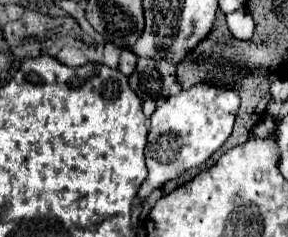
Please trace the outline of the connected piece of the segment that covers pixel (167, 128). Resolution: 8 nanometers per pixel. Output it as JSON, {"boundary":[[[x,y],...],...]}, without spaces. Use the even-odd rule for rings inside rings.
{"boundary":[[[196,85],[188,91],[178,91],[158,105],[150,117],[148,145],[144,149],[148,177],[136,195],[138,205],[142,207],[148,195],[158,191],[166,181],[184,175],[192,167],[204,165],[230,137],[238,107],[240,99],[234,91],[218,91],[210,85]]]}

